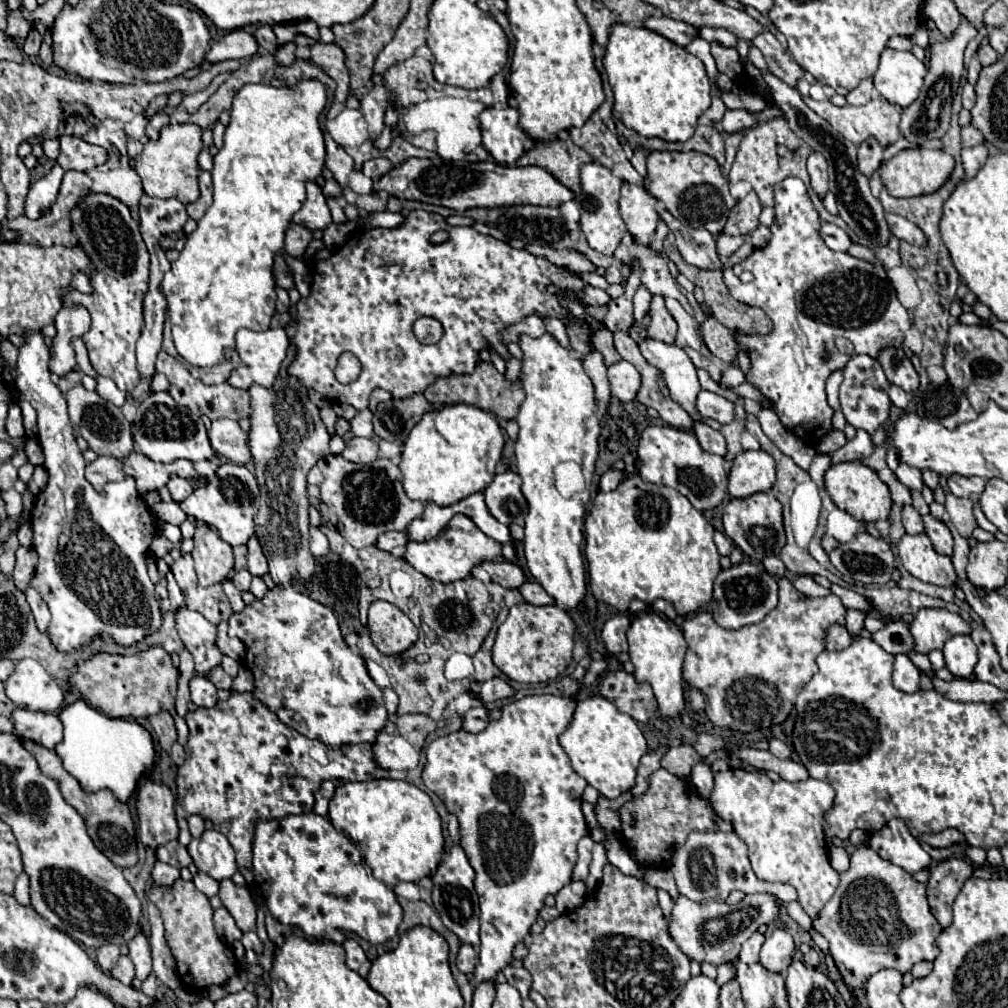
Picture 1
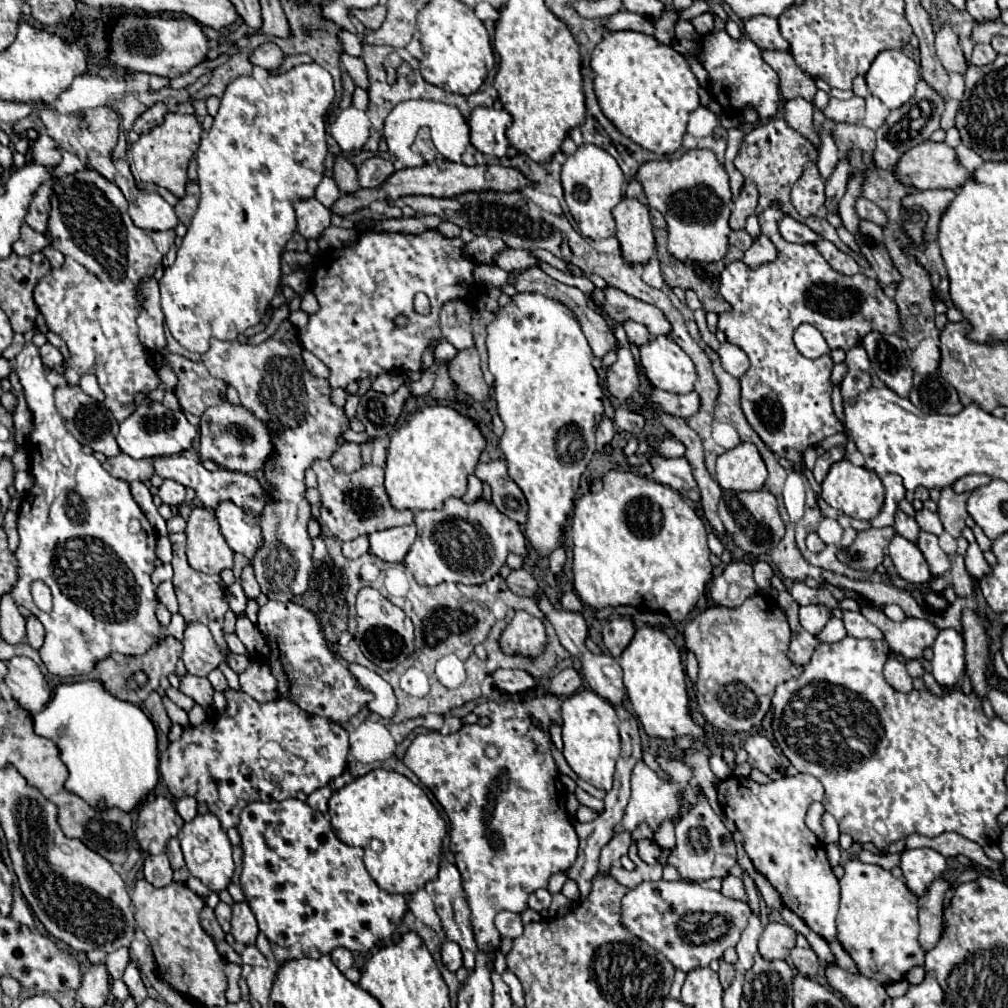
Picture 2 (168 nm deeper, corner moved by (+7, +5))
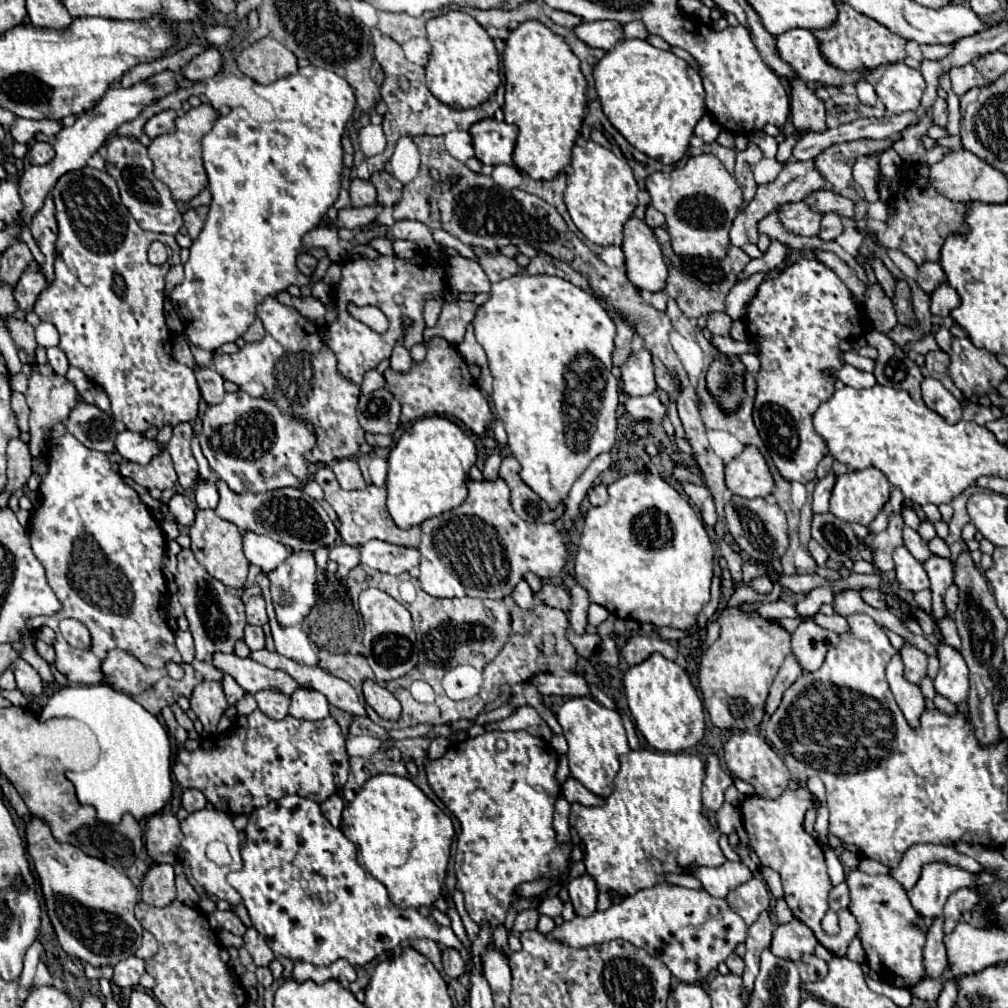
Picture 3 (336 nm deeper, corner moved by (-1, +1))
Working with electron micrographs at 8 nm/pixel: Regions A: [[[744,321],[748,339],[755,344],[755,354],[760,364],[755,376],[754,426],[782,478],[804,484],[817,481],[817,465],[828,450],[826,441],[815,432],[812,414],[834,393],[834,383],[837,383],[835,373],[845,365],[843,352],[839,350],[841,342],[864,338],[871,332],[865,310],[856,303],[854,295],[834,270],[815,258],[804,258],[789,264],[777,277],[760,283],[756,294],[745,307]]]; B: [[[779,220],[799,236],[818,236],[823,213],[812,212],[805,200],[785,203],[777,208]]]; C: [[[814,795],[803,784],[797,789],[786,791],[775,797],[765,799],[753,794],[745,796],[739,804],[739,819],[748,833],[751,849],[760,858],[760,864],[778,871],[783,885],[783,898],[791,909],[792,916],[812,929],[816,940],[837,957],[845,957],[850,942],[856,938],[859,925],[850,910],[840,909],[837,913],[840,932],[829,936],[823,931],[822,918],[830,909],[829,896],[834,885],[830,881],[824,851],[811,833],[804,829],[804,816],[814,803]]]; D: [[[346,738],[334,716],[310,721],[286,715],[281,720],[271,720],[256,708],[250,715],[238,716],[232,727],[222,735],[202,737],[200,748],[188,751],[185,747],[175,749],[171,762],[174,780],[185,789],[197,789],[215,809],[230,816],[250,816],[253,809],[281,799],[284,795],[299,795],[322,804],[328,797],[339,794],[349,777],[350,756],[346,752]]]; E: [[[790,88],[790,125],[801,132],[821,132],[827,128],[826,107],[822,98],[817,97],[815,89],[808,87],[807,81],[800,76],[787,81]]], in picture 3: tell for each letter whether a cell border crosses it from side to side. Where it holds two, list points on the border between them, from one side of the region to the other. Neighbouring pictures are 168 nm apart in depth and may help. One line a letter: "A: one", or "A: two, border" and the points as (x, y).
A: one
B: one
C: one
D: one
E: one

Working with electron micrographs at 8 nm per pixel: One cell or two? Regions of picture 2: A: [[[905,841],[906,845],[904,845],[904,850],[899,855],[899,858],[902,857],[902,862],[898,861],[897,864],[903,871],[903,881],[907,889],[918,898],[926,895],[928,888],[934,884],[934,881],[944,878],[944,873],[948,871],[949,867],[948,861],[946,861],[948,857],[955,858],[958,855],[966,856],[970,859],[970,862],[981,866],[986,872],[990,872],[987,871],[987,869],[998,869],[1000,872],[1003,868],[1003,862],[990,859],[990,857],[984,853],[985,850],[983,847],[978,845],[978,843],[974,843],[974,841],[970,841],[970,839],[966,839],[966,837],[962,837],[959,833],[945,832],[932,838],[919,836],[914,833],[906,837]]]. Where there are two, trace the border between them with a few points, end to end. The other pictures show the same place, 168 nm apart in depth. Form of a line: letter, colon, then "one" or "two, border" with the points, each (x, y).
A: two, border (904, 850), (928, 847), (937, 850), (947, 857)

